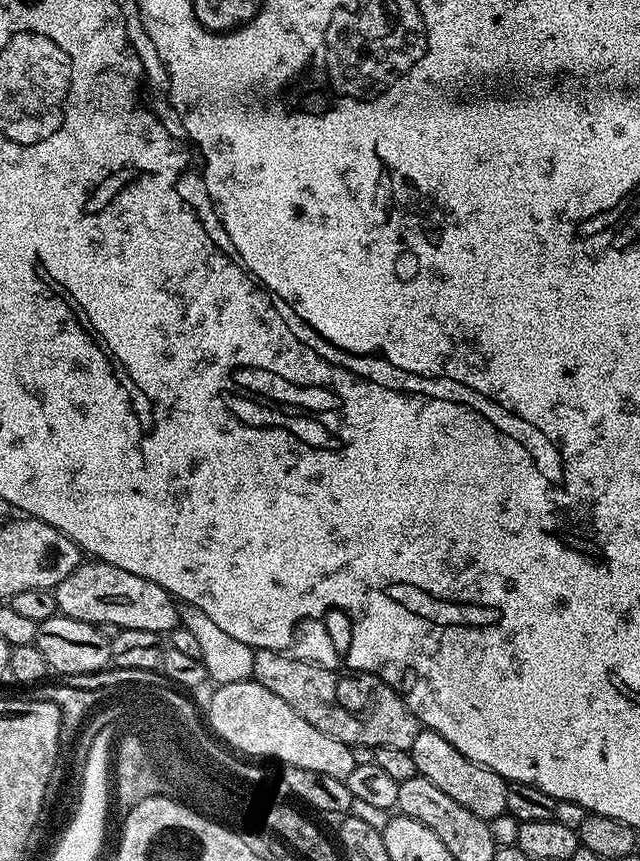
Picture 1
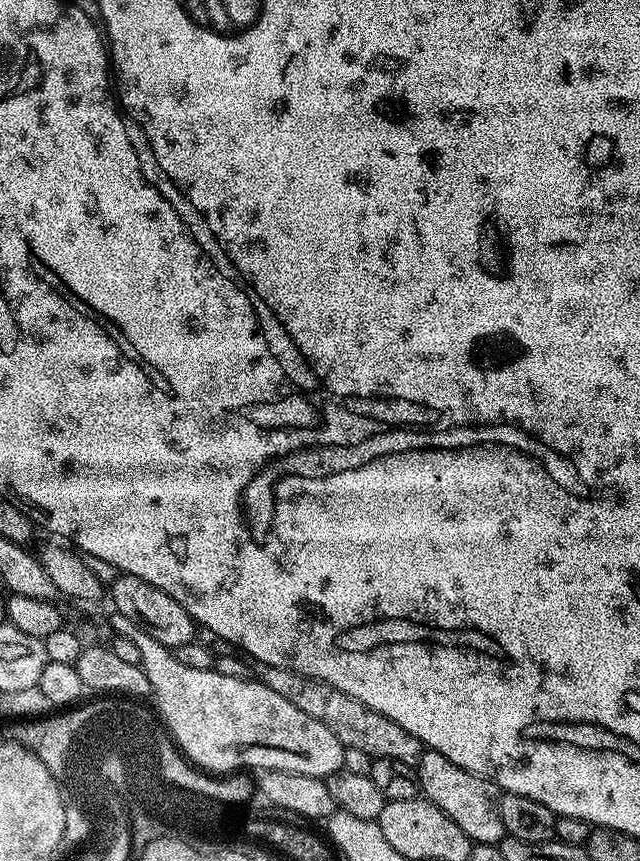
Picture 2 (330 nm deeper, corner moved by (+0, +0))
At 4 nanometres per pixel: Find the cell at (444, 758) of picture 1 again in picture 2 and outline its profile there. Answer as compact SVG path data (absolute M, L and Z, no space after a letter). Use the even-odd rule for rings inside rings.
M425 750L414 767L423 799L438 806L438 810L442 810L450 818L454 818L457 826L473 842L499 844L504 839L506 833L502 826L502 818L498 814L501 793L492 781L470 770L462 770L462 766L454 766L454 762L446 758L446 754L438 754L431 750Z

